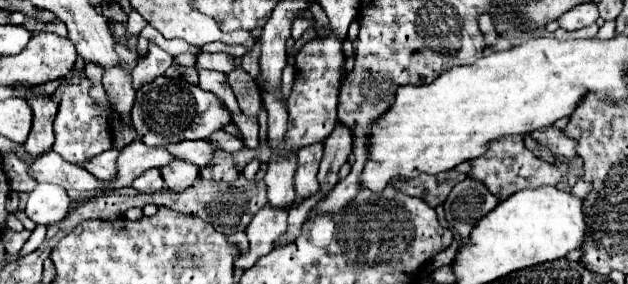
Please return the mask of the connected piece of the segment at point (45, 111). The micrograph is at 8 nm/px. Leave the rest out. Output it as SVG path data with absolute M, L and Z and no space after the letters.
M30 94L26 102L34 112L34 120L30 136L24 142L24 150L32 158L38 158L38 154L46 154L46 150L50 150L54 144L54 118L58 112L58 102L52 100L52 96L48 94Z

